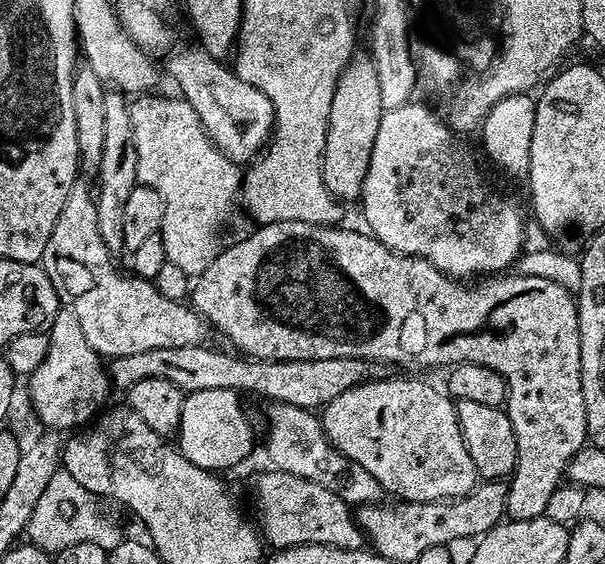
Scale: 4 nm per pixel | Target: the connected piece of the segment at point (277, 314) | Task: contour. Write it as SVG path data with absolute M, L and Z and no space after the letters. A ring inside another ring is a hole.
M279 221L256 227L249 237L234 242L229 249L228 246L221 248L217 257L206 267L206 271L199 273L190 290L191 308L195 309L215 332L217 329L232 344L229 346L233 350L257 361L313 361L314 359L361 357L367 361L382 361L393 366L402 364L451 367L462 363L478 363L482 367L490 367L490 371L504 378L504 386L508 389L506 412L510 419L510 427L514 427L516 440L516 467L507 482L508 498L504 508L505 514L513 521L543 517L550 495L554 495L554 491L565 480L568 464L575 459L579 449L585 448L589 440L586 399L582 395L580 310L573 292L554 283L552 279L540 279L535 275L526 275L517 271L508 271L503 275L484 275L471 283L465 283L463 280L449 277L426 259L396 253L367 232L355 233L352 229L340 228L330 225L311 225L305 221Z

